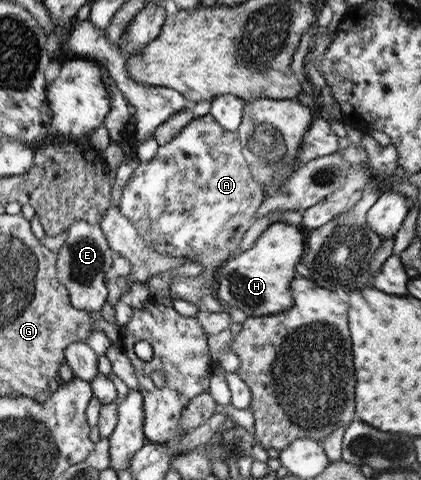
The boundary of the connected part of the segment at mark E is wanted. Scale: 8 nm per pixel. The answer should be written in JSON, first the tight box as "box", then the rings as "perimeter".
{"box":[56,220,116,313],"perimeter":[[[77,220],[69,226],[67,239],[59,248],[56,276],[67,289],[70,303],[75,308],[91,313],[99,311],[102,304],[105,304],[108,297],[105,274],[111,268],[115,257],[116,254],[110,248],[99,224],[93,225],[87,221]]]}

